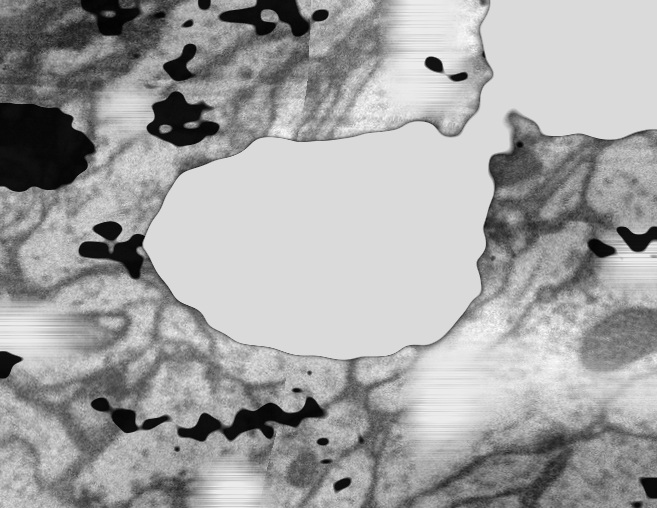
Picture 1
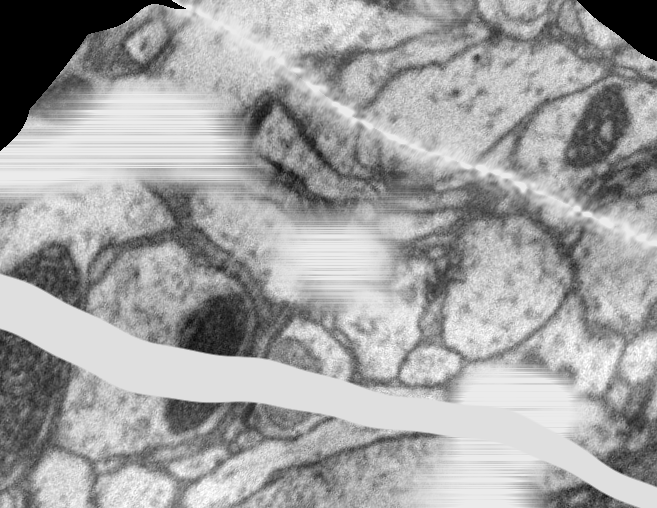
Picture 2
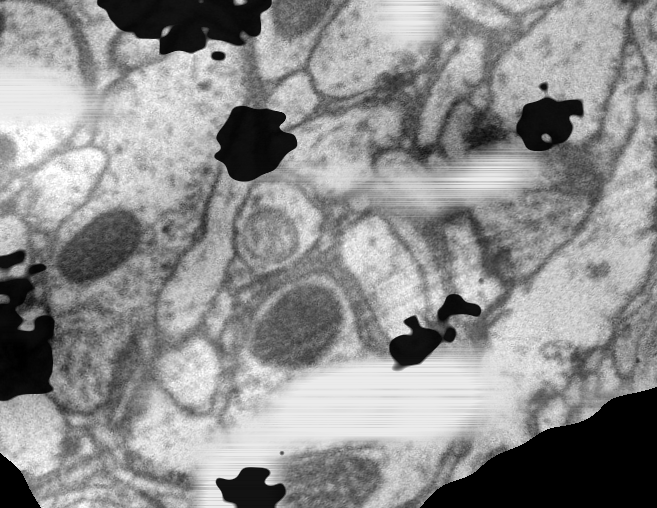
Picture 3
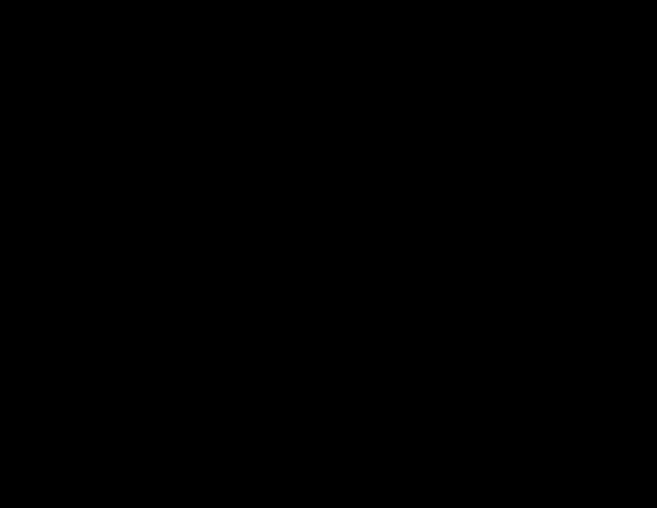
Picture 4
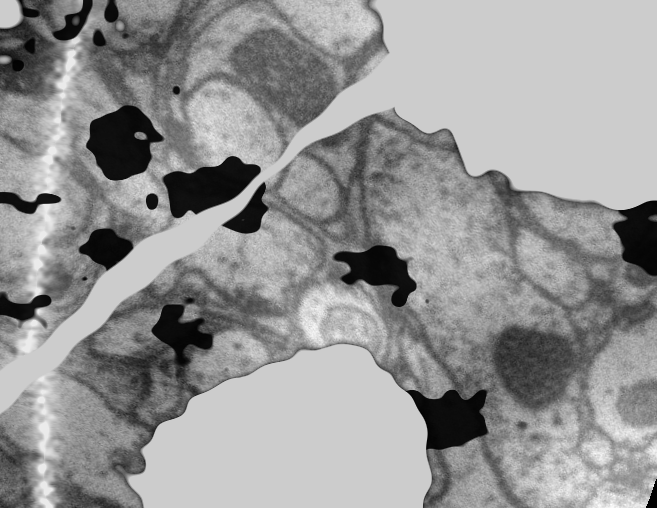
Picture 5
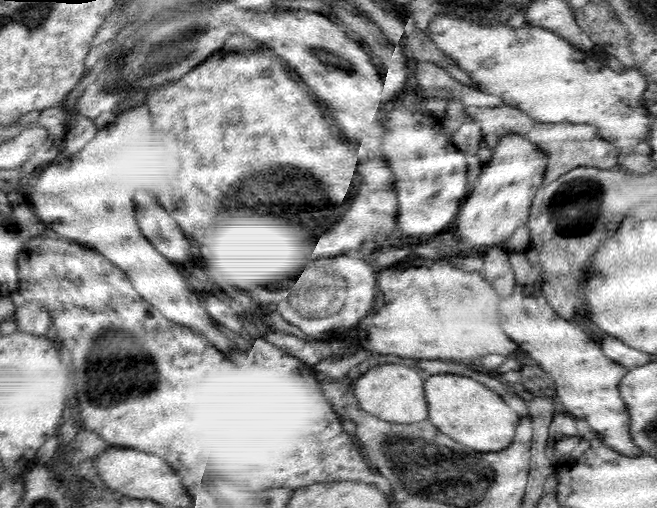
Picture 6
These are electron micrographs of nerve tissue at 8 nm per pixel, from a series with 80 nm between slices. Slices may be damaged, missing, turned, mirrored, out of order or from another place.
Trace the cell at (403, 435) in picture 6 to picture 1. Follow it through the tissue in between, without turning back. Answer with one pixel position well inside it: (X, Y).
(296, 456)

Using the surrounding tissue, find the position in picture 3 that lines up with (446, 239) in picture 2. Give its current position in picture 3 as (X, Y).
(418, 93)

